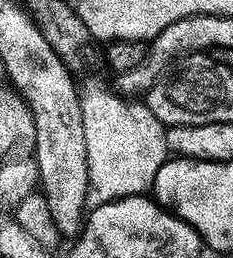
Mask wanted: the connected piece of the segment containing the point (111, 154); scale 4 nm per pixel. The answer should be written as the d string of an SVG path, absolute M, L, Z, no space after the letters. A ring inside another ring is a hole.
M88 79L85 83L81 82L78 87L80 108L82 109L82 129L86 129L87 206L89 208L101 207L122 197L151 192L154 177L158 177L158 169L162 169L164 160L170 155L164 141L166 128L158 121L158 117L154 117L154 113L150 113L150 109L143 101L129 101L123 94L117 93L111 86L109 87L100 79Z

